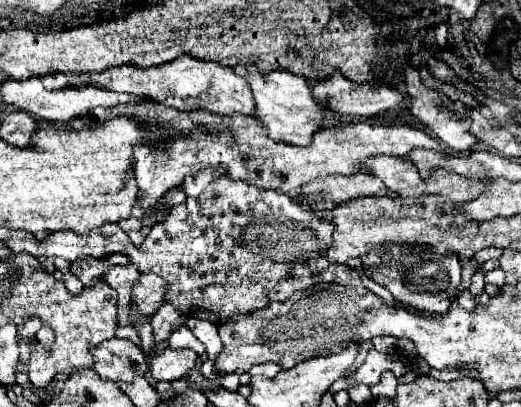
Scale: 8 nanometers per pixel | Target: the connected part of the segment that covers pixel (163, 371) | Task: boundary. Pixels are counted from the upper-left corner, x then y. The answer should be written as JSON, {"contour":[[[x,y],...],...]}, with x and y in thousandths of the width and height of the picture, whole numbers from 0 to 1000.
{"contour":[[[311,857],[284,872],[284,921],[296,936],[338,936],[372,907],[376,867],[369,857]]]}

